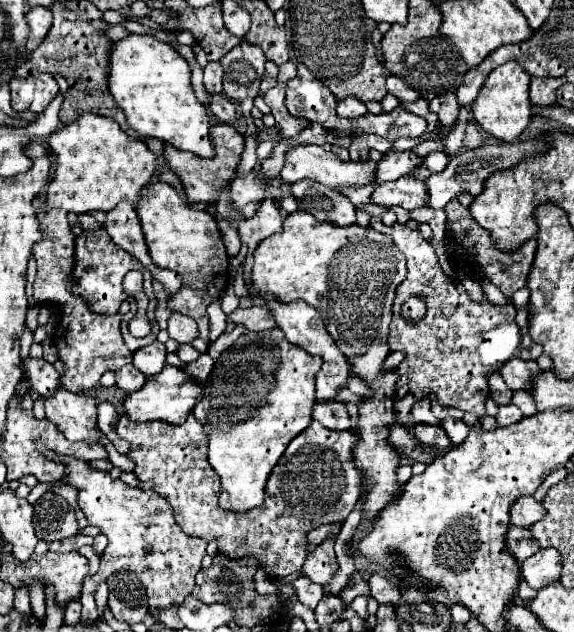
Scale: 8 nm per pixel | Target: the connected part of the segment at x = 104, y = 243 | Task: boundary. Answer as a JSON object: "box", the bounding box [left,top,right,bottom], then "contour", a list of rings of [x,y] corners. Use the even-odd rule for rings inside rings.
{"box":[69,228,161,352],"contour":[[[101,228],[97,232],[83,232],[81,236],[75,238],[75,262],[73,262],[73,272],[69,276],[69,292],[73,292],[75,296],[81,296],[87,304],[89,304],[89,310],[97,312],[97,314],[117,314],[119,312],[119,306],[121,302],[126,300],[132,305],[131,312],[127,312],[125,316],[121,316],[121,334],[123,334],[123,340],[127,344],[127,348],[131,352],[137,352],[139,348],[145,348],[153,342],[153,338],[157,338],[157,332],[161,330],[157,320],[155,320],[155,308],[157,308],[157,298],[153,294],[153,286],[151,286],[151,272],[147,268],[143,268],[139,264],[137,258],[129,256],[129,252],[125,252],[123,248],[117,248],[117,244],[113,244],[111,236]],[[129,270],[139,270],[143,272],[143,290],[149,298],[149,308],[147,308],[147,316],[151,320],[151,334],[147,338],[133,338],[129,334],[129,328],[127,328],[127,322],[135,316],[135,304],[136,301],[133,298],[128,298],[123,290],[123,278]]]}

